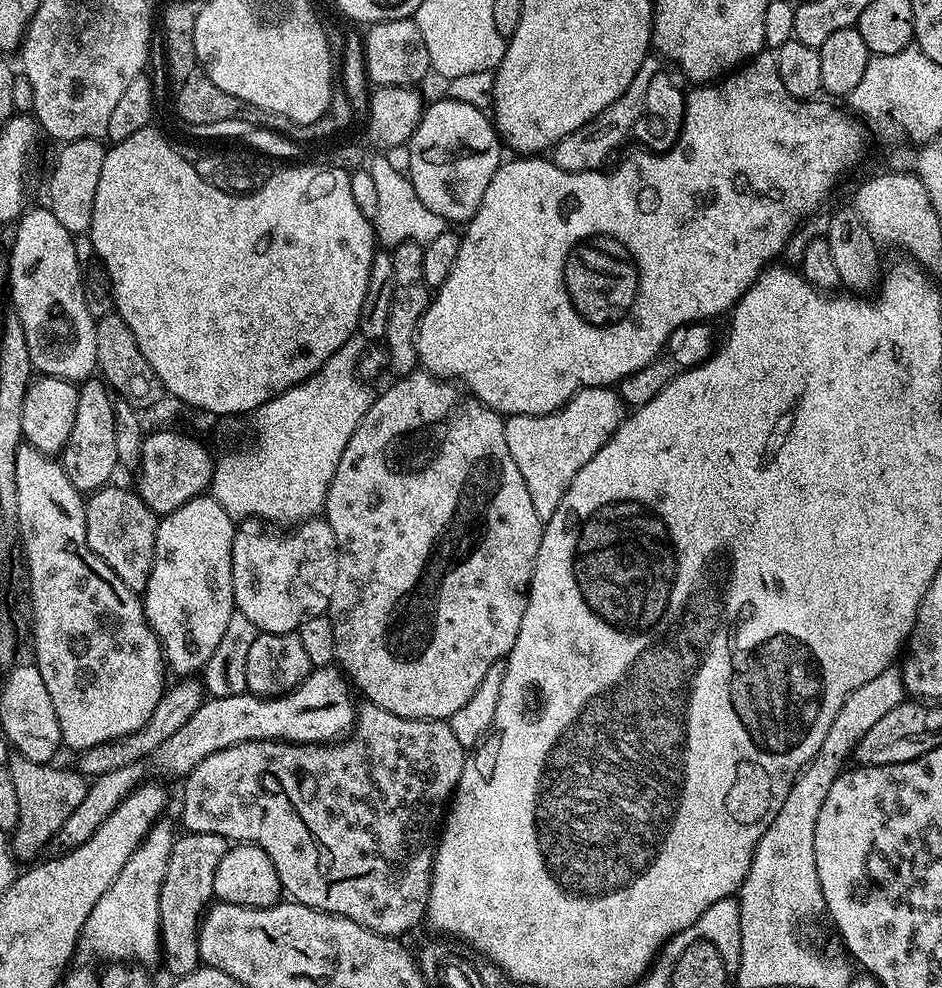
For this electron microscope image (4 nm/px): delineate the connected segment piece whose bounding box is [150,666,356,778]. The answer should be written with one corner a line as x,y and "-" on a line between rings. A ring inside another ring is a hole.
329,666
326,668
315,667
295,690
284,696
258,697
245,692
236,696
211,697
195,711
194,717
190,718
185,726
182,726
177,733
172,734
166,742
162,742
162,746
152,753
150,757
152,770
162,776
184,778
210,754
228,749
230,746
241,744
244,741
282,740
284,743
322,744
343,739
351,733
356,721
356,702
353,702
349,689
351,690
351,687
343,673
337,667

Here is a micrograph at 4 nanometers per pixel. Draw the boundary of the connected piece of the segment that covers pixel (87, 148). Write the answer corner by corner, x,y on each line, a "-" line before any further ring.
75,140
61,147
56,161
52,164
52,177
48,180
47,207
52,209
54,218
66,226
66,230
73,234
84,234
91,229
94,218
94,194
98,190
98,178
102,178
102,162
106,151
105,145
100,140

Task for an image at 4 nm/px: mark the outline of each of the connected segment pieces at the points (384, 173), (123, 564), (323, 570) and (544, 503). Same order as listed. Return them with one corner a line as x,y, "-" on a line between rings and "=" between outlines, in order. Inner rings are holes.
378,154
374,158
372,156
367,169
370,178
374,178
374,194
378,198
378,214
374,221
374,231
381,245
395,246
407,240
426,245
434,242
438,234
449,231
449,221
434,214
434,210
428,209
422,203
422,198
418,198
412,181
407,175
395,171
384,154
=
131,487
97,488
87,497
86,510
86,542
130,590
142,594
148,589
148,579
154,566
156,553
156,526
158,517
155,512
142,502
140,495
=
252,517
241,521
232,536
231,586
235,609
266,633
297,631
302,622
323,615
330,607
337,577
337,539
322,518
313,518
293,530
275,530
=
615,387
583,388
563,404
557,412
545,416
510,416
504,421
506,446
510,446
510,458
526,482
534,514
546,522
558,510
562,494
574,482
574,474
606,446
606,442
618,430
626,415
626,406
620,400

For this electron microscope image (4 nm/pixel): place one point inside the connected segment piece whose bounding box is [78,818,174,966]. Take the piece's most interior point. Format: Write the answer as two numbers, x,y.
124,926

